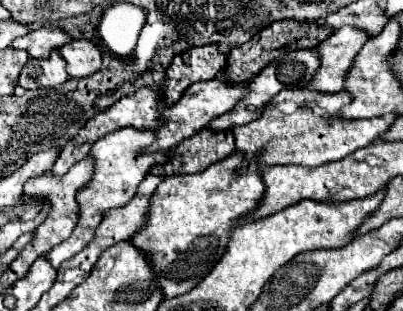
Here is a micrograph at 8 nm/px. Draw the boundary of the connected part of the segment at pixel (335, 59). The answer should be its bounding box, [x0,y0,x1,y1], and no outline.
[307,26,369,94]

